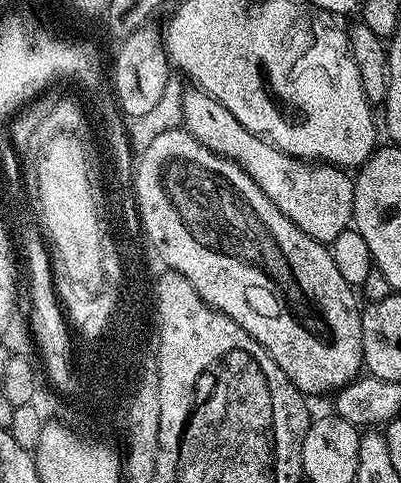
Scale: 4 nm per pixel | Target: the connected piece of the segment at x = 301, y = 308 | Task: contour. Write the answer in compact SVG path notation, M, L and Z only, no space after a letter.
M187 129L179 130L158 132L145 145L144 152L140 157L138 155L135 160L136 203L143 238L147 242L148 239L152 242L153 249L160 254L161 261L165 263L163 266L167 270L180 272L186 277L186 281L190 281L190 285L194 285L194 289L200 294L202 301L206 301L215 311L220 311L226 317L233 319L239 327L246 329L246 333L250 333L250 337L254 337L254 341L258 341L258 345L262 345L262 349L266 349L266 353L270 353L270 357L274 357L274 361L280 366L282 373L286 373L290 382L305 396L313 397L312 395L320 395L323 391L335 393L345 387L347 383L353 383L364 367L364 350L360 332L362 307L361 304L356 304L357 292L348 284L346 277L342 277L342 273L338 273L338 265L334 265L331 250L317 239L311 239L309 235L302 233L302 229L298 229L298 225L294 225L294 221L290 221L290 217L282 214L278 205L274 205L274 201L270 201L270 197L266 197L266 193L262 193L262 189L258 189L255 181L231 159L223 159L221 155L216 155L210 149L206 149L206 145L199 143Z

